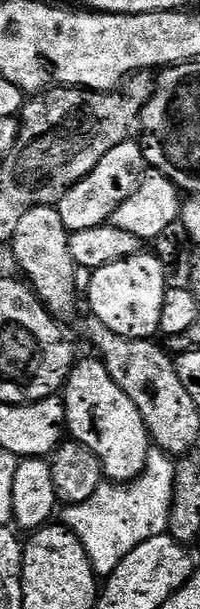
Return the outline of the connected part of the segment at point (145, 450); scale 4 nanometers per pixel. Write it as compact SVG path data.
M80 358L71 369L61 398L66 411L66 430L75 438L74 442L99 459L110 482L132 483L145 469L153 444L137 405L109 377L109 369L98 358Z

